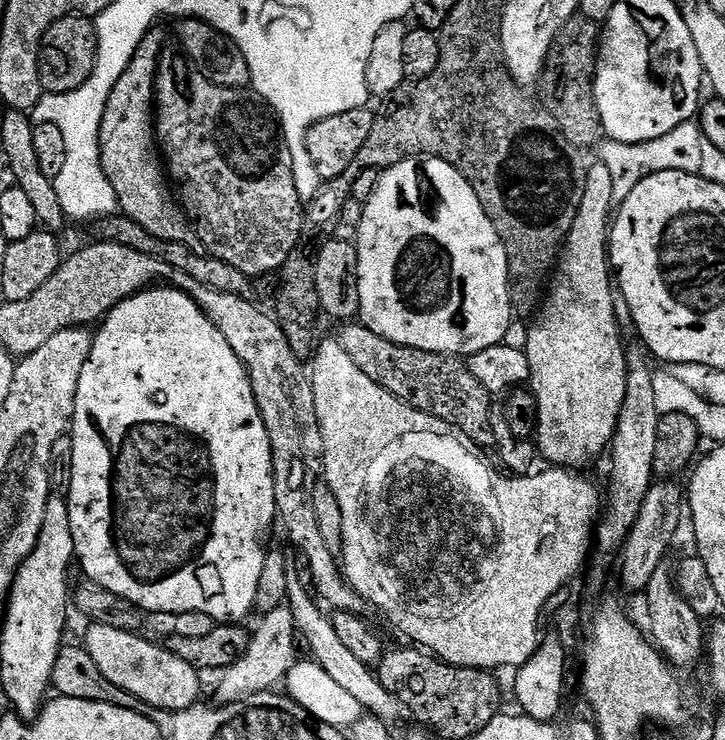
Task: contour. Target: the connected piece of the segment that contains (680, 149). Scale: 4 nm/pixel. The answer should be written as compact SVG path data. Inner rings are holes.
M688 121L670 130L658 139L644 143L620 143L607 139L598 148L599 161L606 166L613 179L614 205L618 206L629 197L634 186L648 178L650 174L678 170L698 174L701 168L702 154L706 150L703 133L695 121Z

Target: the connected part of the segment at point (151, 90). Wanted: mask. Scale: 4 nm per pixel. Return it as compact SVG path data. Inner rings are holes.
M160 26L153 27L151 32L145 34L134 58L130 58L130 66L126 66L122 78L118 78L102 114L100 165L110 186L114 186L116 202L123 215L138 222L142 230L150 230L150 234L158 238L178 242L194 250L194 254L206 256L209 255L208 248L198 238L192 221L180 207L158 151L154 123L156 71L165 52L164 32Z

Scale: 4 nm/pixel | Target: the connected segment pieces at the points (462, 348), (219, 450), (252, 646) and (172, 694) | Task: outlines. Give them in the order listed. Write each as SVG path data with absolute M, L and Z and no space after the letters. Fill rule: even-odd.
M426 156L403 160L390 168L385 168L380 172L380 181L374 194L370 194L370 198L363 201L363 205L362 222L354 241L358 254L359 323L363 324L365 328L374 330L374 334L395 344L461 358L473 356L478 354L478 350L486 350L495 344L504 343L506 330L514 323L506 250L500 241L498 230L490 222L486 210L482 210L482 202L478 202L478 194L474 194L470 182L466 182L466 178L462 178L462 174L458 174L458 170L454 166L450 166L450 162Z
M153 286L145 288L144 291L136 293L128 300L123 300L118 306L114 306L108 315L99 321L92 337L92 349L90 358L86 358L86 366L82 366L82 378L78 378L78 394L76 395L76 405L72 415L70 425L70 435L72 438L72 486L66 493L68 509L70 510L70 530L74 534L74 546L76 547L75 559L78 564L84 567L84 576L89 581L97 583L118 598L125 599L133 604L144 614L150 612L170 612L177 614L188 611L198 611L200 614L208 614L215 622L244 622L248 615L253 615L256 606L256 595L258 594L258 578L262 574L262 562L268 540L268 531L272 524L277 523L276 499L274 498L274 474L272 473L272 447L270 438L266 434L266 426L262 422L262 414L256 405L256 399L252 393L252 384L248 380L248 371L240 360L233 357L230 350L230 342L222 338L222 330L210 322L206 313L196 305L195 300L186 292L181 292L179 288L171 286Z
M283 606L276 610L270 610L259 617L260 625L256 632L251 633L248 648L242 654L238 662L234 662L228 668L223 669L220 685L216 688L216 696L221 705L237 704L239 700L245 700L251 696L257 696L259 692L270 692L277 687L276 683L283 681L292 669L292 665L298 659L296 644L298 645L298 633L292 609Z
M89 623L88 633L82 640L82 647L88 651L88 657L102 670L102 678L114 686L125 697L133 696L144 704L149 704L156 712L174 713L191 708L201 699L201 673L190 662L182 662L167 646L160 648L143 640L135 632L123 632L114 626L102 623Z

